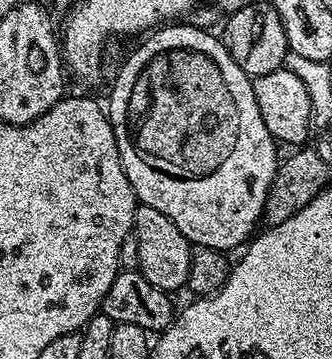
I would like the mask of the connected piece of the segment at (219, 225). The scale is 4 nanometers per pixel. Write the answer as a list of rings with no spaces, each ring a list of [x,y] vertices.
[[[181,23],[166,24],[164,27],[158,28],[152,35],[149,35],[154,35],[154,37],[146,36],[144,38],[146,41],[143,42],[142,45],[139,46],[138,49],[135,50],[134,53],[122,63],[121,70],[118,71],[117,78],[115,78],[113,81],[113,90],[111,90],[109,93],[109,105],[107,101],[109,122],[115,131],[115,143],[119,147],[119,159],[123,163],[123,171],[127,175],[127,179],[135,191],[138,202],[140,202],[140,204],[146,205],[147,207],[155,207],[155,211],[163,211],[163,215],[167,215],[167,219],[171,219],[171,223],[175,223],[175,227],[179,227],[179,231],[183,231],[183,235],[187,240],[189,240],[190,246],[202,245],[203,247],[215,247],[216,249],[220,249],[222,251],[230,251],[229,249],[235,248],[236,245],[242,244],[241,246],[244,246],[246,242],[248,242],[250,238],[254,236],[255,230],[253,230],[253,228],[256,227],[257,221],[259,225],[259,222],[262,220],[263,214],[265,212],[267,191],[271,187],[271,179],[275,175],[275,171],[277,170],[279,164],[279,156],[277,157],[277,149],[279,150],[279,145],[278,142],[274,141],[271,131],[267,131],[267,123],[263,123],[263,115],[259,115],[259,103],[255,103],[255,91],[253,90],[251,78],[245,74],[244,71],[242,71],[242,69],[239,67],[239,63],[235,63],[235,59],[231,59],[231,55],[227,51],[224,40],[222,40],[218,34],[216,37],[216,32],[207,29],[197,29],[195,26],[188,23],[182,23],[182,25],[177,24]]]

